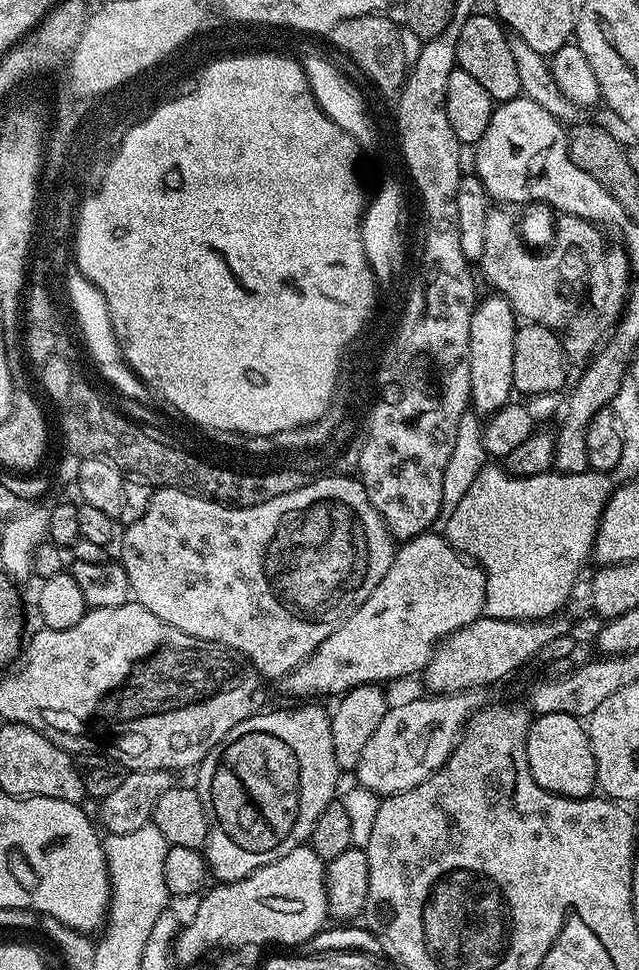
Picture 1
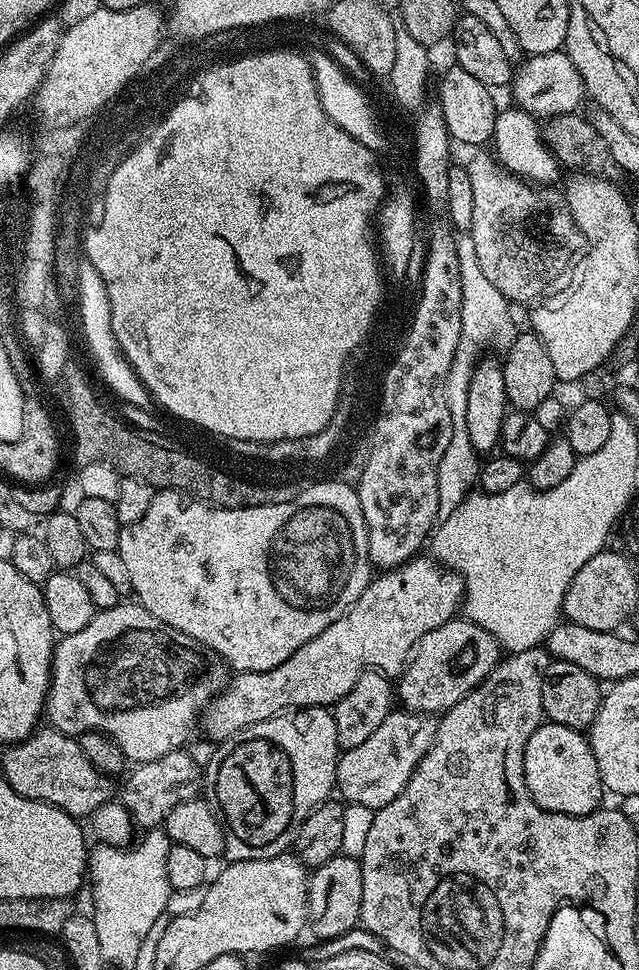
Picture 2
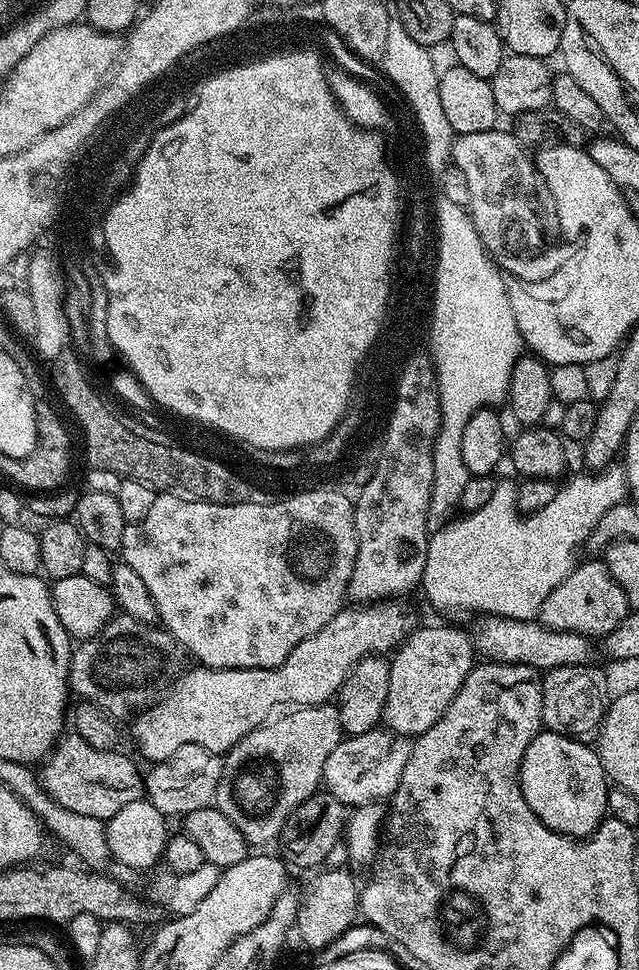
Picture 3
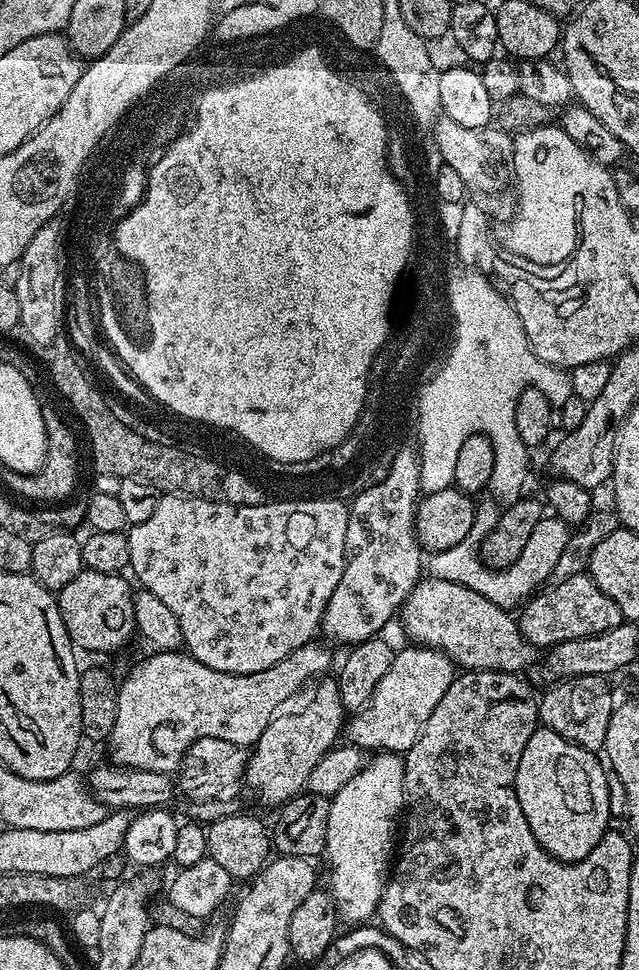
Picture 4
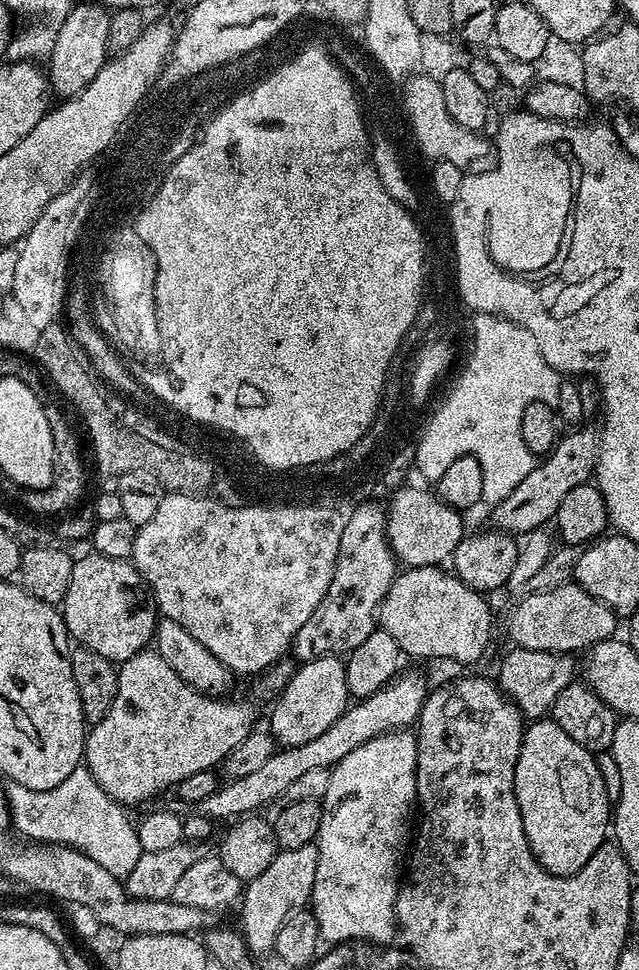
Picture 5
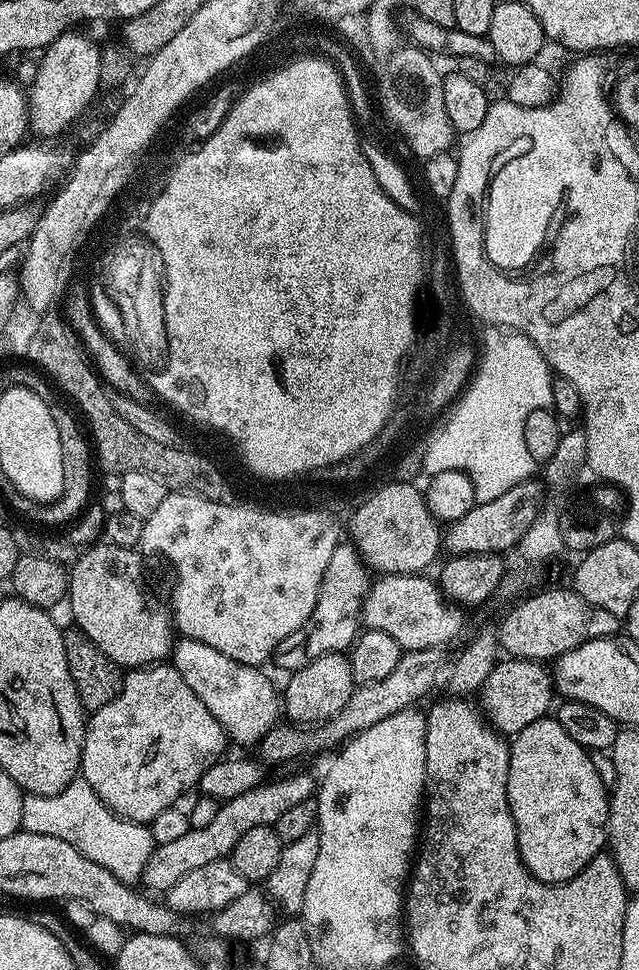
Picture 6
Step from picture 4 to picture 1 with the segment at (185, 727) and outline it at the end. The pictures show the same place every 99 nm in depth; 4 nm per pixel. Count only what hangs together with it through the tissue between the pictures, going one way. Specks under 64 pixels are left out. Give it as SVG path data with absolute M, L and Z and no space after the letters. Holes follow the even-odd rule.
M429 530L413 540L405 540L395 549L392 565L386 574L382 574L382 582L370 590L370 598L301 662L294 671L283 677L282 684L292 696L300 698L320 698L316 696L332 695L332 698L349 692L363 684L380 684L384 680L400 680L403 676L423 673L430 662L432 652L437 644L444 640L456 628L466 626L479 620L484 611L486 598L486 578L484 569L471 559L457 552L443 535Z

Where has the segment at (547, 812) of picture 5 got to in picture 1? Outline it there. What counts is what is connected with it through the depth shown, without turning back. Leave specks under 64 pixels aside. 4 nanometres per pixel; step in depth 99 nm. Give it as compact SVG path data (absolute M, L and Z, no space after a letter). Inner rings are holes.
M561 712L536 716L528 726L526 758L530 774L534 774L534 782L542 790L575 800L597 791L594 750L588 741L587 727L577 717Z

